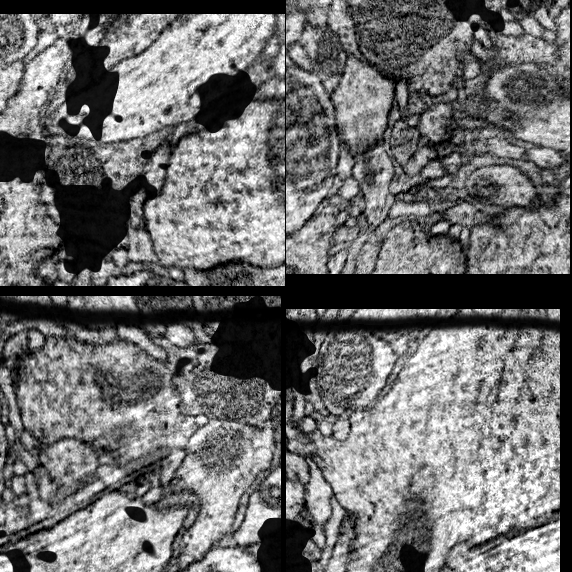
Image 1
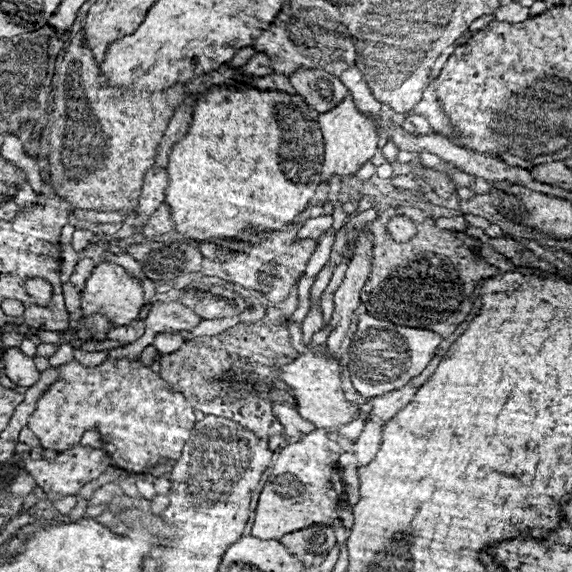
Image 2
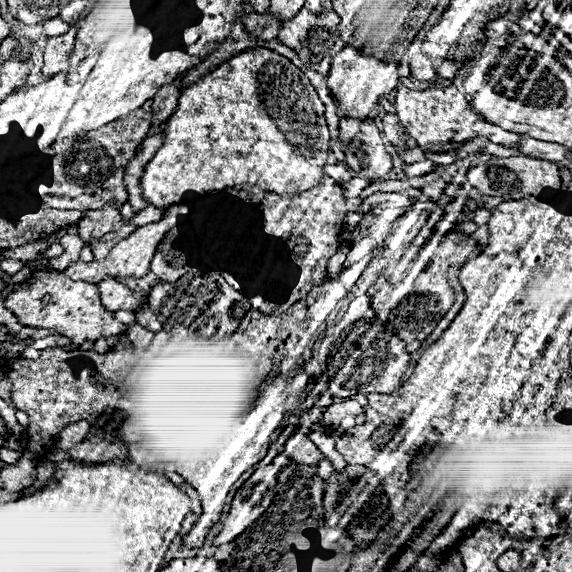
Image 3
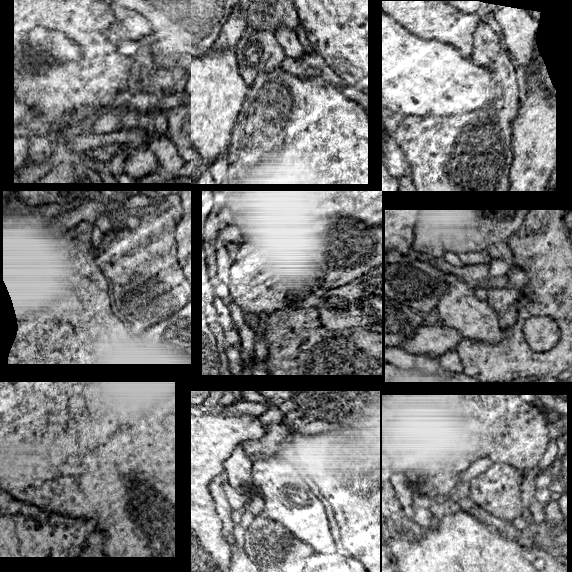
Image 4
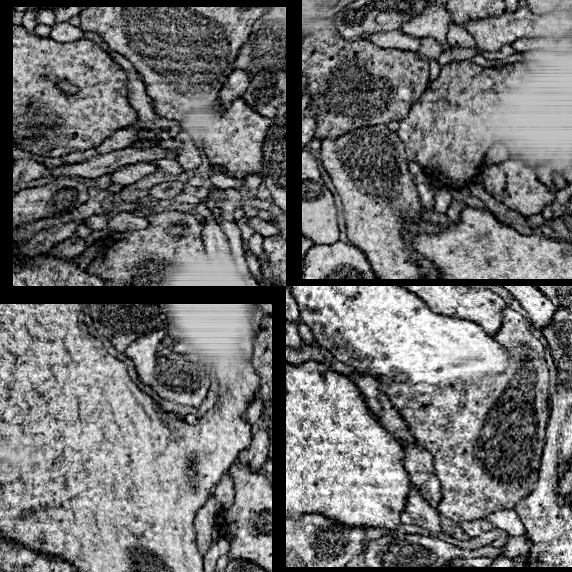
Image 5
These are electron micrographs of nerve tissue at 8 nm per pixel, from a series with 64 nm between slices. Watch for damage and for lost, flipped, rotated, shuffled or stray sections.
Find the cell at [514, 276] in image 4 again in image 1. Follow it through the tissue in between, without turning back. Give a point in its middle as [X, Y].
[48, 271]

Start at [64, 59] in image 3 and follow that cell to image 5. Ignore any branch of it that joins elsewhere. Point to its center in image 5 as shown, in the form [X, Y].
[492, 439]

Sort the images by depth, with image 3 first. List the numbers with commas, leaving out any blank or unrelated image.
3, 1, 4, 5, 2

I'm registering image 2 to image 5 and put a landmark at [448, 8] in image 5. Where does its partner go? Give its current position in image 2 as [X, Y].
[143, 301]

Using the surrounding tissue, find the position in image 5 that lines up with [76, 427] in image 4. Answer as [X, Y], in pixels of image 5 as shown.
[65, 459]

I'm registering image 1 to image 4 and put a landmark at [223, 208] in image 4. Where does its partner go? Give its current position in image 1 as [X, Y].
[354, 208]

